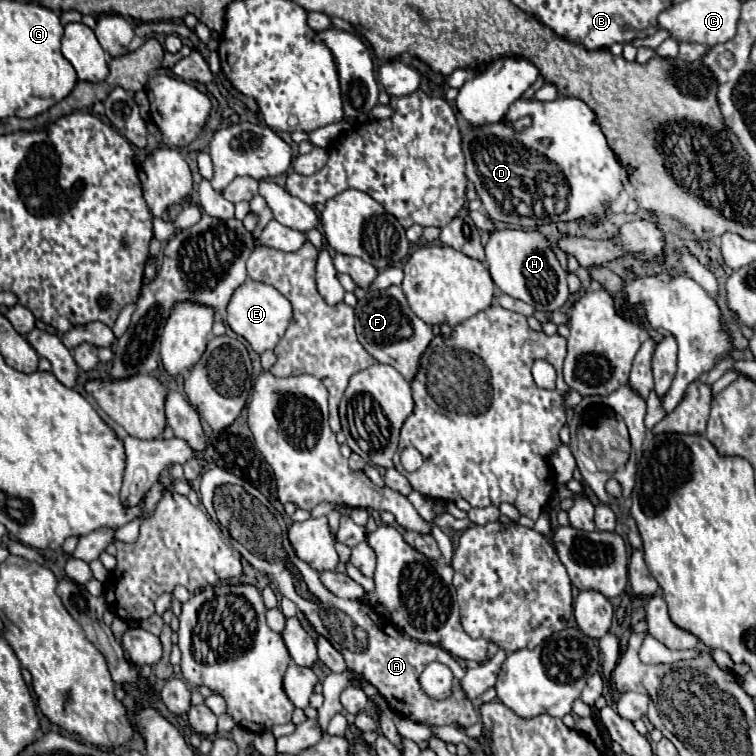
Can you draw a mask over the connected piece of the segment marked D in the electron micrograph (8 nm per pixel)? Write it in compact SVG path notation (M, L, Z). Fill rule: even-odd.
M520 98L510 106L506 122L478 128L470 126L470 132L462 138L462 150L466 156L466 176L474 184L488 216L514 228L536 228L548 222L568 222L580 218L596 220L606 210L606 200L614 200L620 194L626 186L628 174L632 172L610 150L600 126L594 122L594 112L578 98L556 98L554 102ZM526 114L532 116L532 126L516 132L512 124ZM542 138L548 138L552 144L548 148L542 146Z

